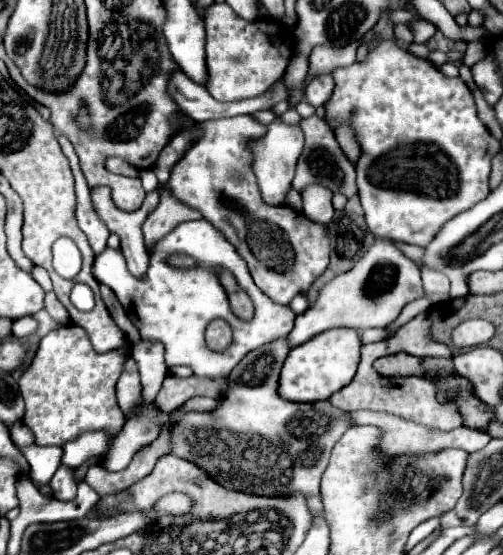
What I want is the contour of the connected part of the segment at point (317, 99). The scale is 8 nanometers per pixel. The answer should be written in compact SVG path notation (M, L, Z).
M318 75L306 87L304 91L304 98L310 105L324 105L334 89L334 81L332 75Z

